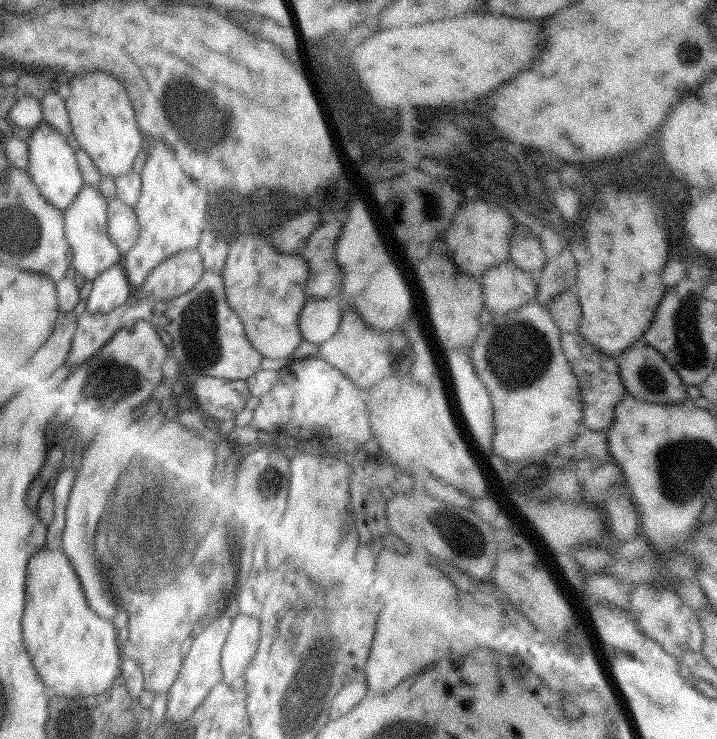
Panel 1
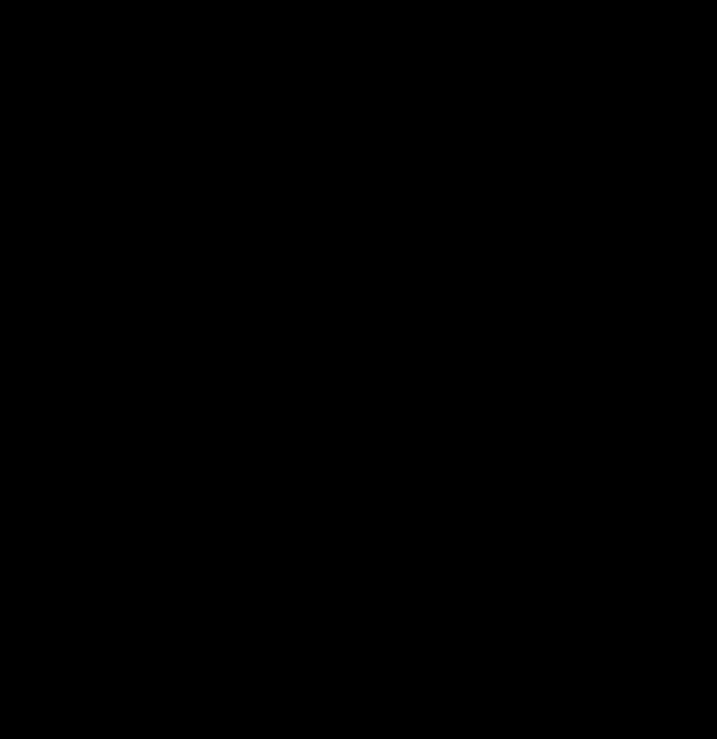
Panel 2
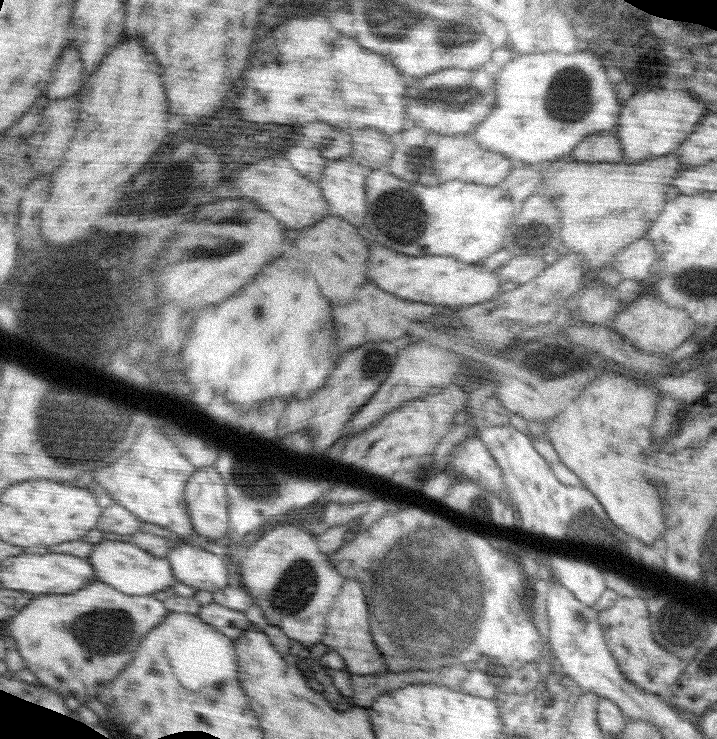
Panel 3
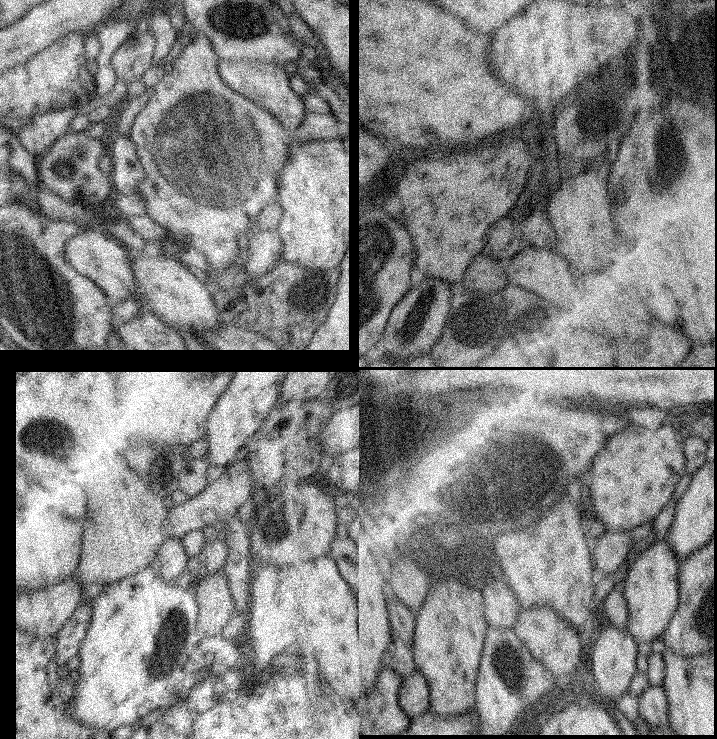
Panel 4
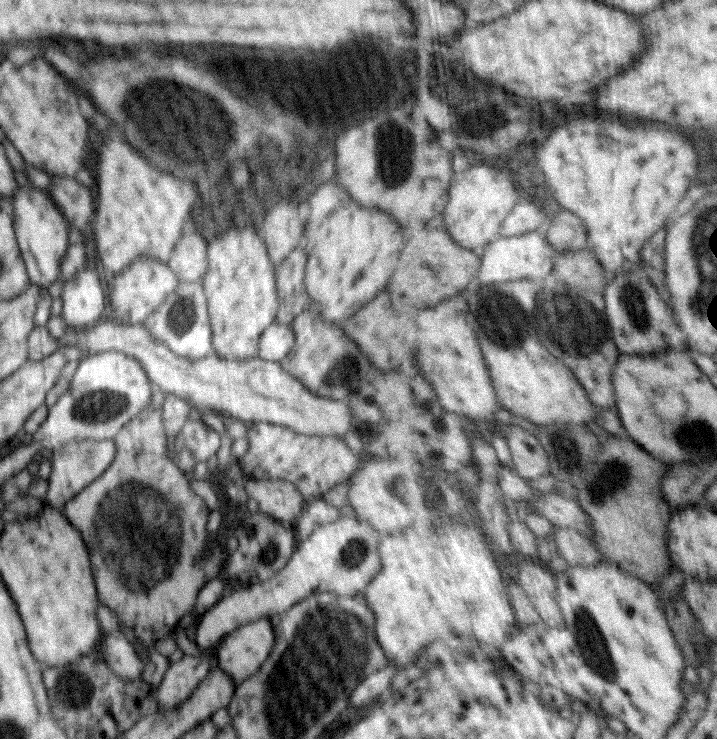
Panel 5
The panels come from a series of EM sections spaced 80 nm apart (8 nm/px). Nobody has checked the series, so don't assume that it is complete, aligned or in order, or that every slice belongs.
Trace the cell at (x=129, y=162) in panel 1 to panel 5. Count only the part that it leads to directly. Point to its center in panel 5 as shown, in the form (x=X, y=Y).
(x=35, y=108)

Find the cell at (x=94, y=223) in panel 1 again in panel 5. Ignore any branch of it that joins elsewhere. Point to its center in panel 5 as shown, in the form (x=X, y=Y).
(x=42, y=229)

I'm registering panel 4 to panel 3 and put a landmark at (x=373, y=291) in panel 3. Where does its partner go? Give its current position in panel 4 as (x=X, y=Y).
(x=619, y=358)

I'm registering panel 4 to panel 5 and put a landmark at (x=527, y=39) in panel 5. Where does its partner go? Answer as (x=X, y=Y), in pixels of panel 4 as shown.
(x=559, y=34)

